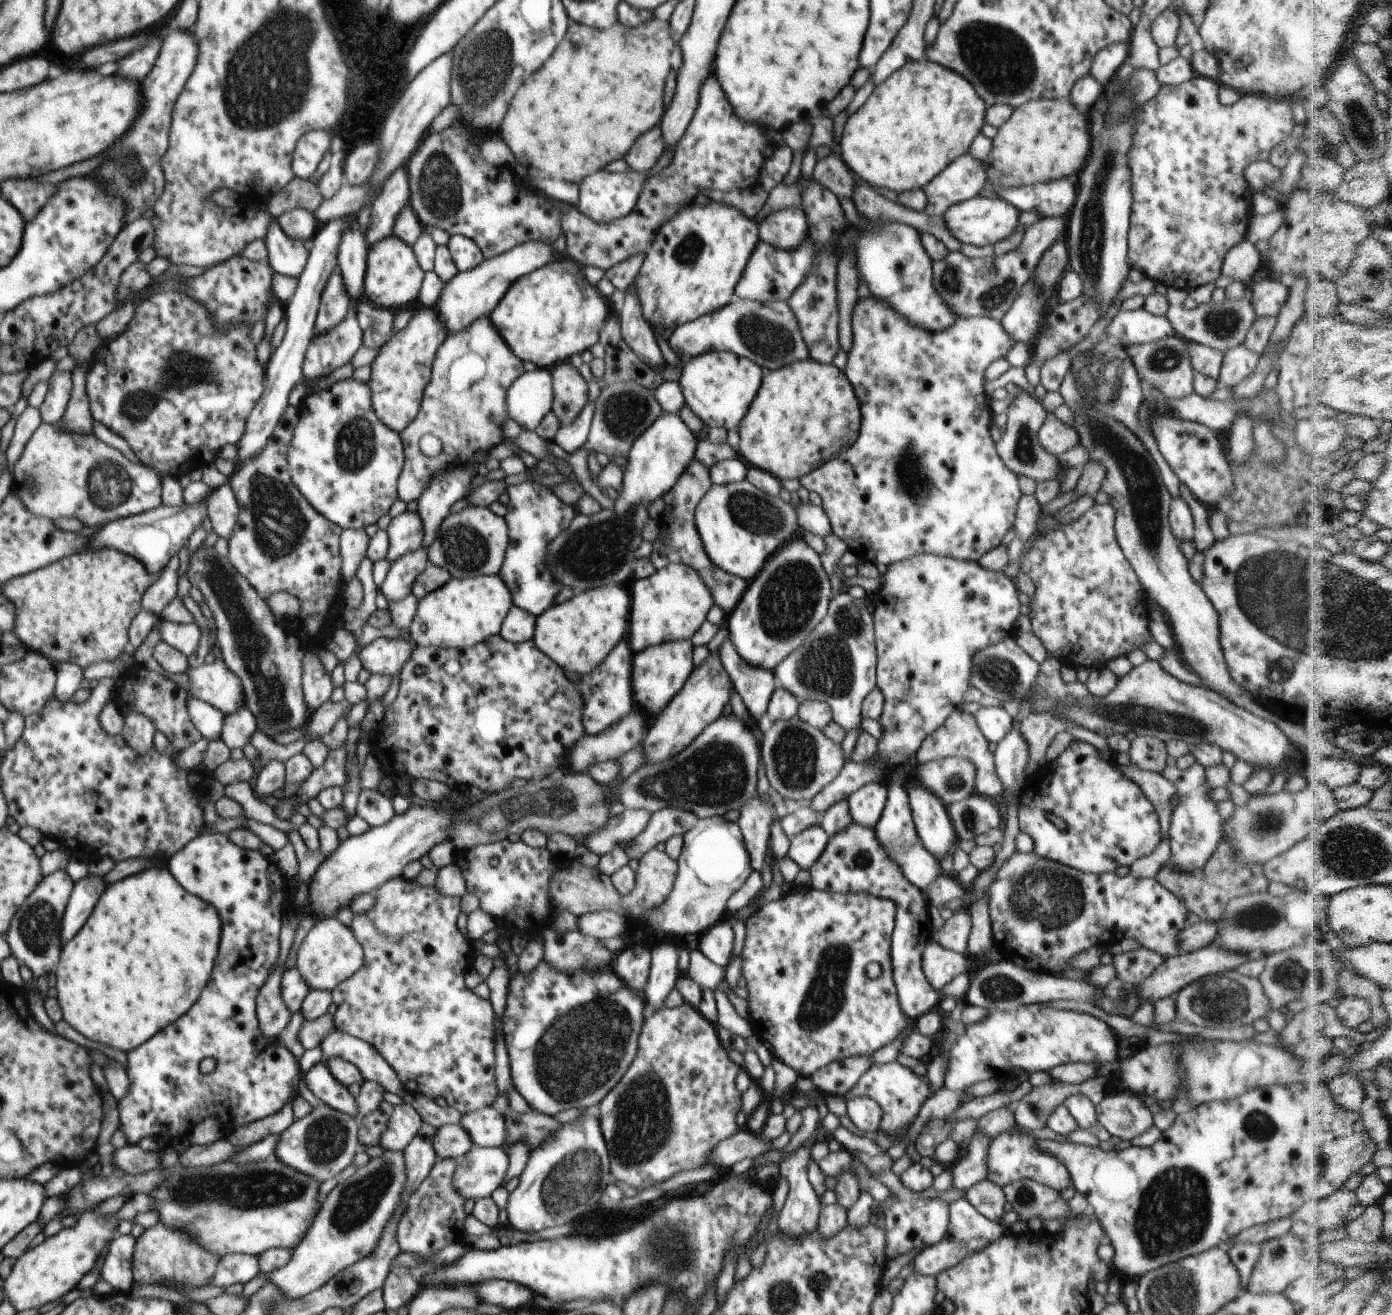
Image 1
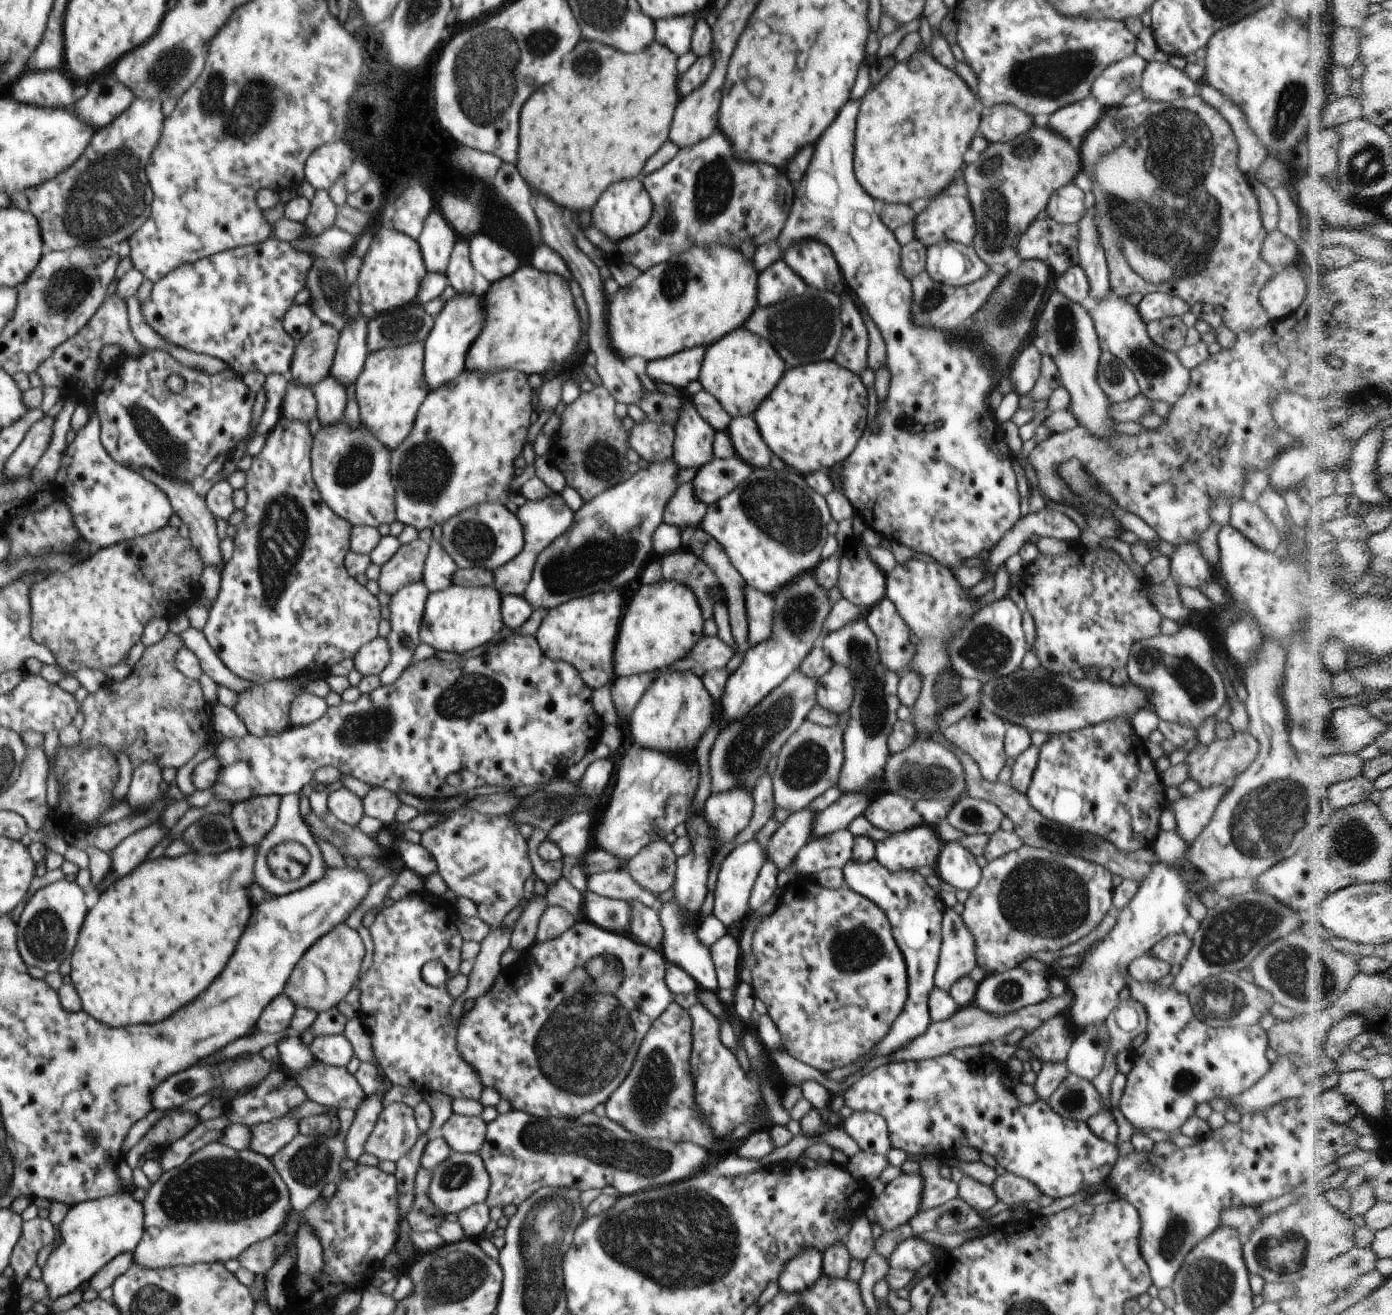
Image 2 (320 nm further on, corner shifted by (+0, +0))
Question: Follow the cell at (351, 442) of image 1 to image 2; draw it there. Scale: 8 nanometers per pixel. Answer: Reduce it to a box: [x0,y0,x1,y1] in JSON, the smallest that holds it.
[311,420,395,528]

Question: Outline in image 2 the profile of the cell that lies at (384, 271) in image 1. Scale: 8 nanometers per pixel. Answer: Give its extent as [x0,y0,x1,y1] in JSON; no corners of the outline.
[355,224,426,313]

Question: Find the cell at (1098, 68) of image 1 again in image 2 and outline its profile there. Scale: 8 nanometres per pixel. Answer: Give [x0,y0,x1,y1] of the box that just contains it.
[1090,54,1147,109]

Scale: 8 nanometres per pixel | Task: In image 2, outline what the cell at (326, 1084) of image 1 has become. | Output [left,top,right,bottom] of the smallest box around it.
[277,1028,314,1071]

